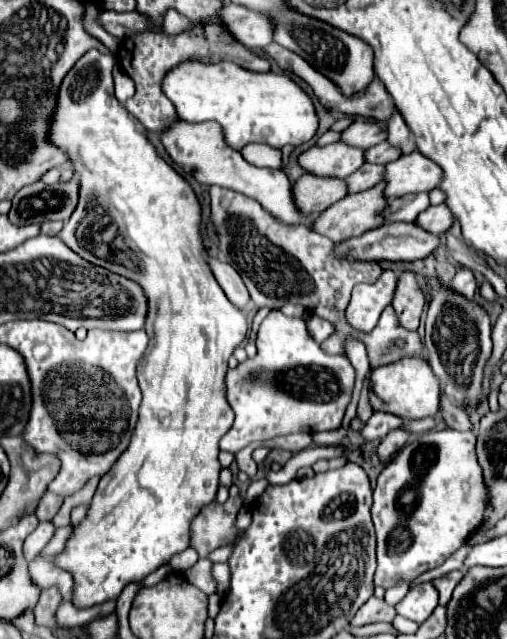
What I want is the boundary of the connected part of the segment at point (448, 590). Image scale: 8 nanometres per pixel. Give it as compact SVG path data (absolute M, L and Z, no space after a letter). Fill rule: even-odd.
M461 570L449 572L449 574L433 580L433 586L435 586L437 592L439 592L439 604L441 604L441 606L445 606L445 604L451 600L451 594L453 594L455 586L459 584L459 580L463 580L463 572L461 572Z

